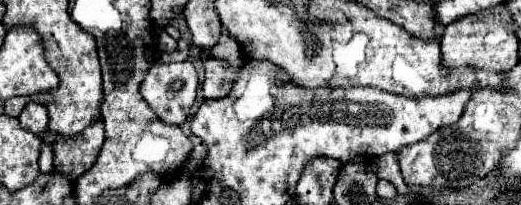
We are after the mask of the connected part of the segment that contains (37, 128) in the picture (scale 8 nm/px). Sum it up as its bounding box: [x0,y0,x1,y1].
[18,103,48,136]

